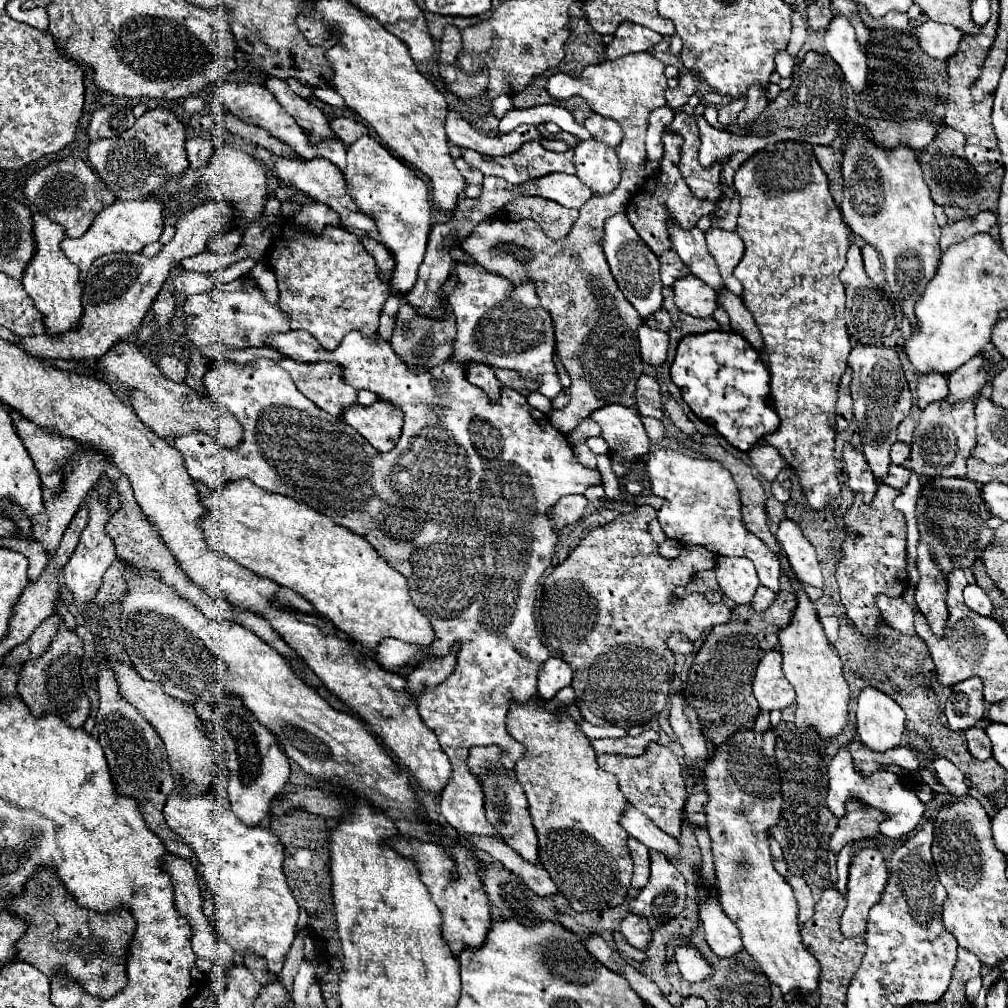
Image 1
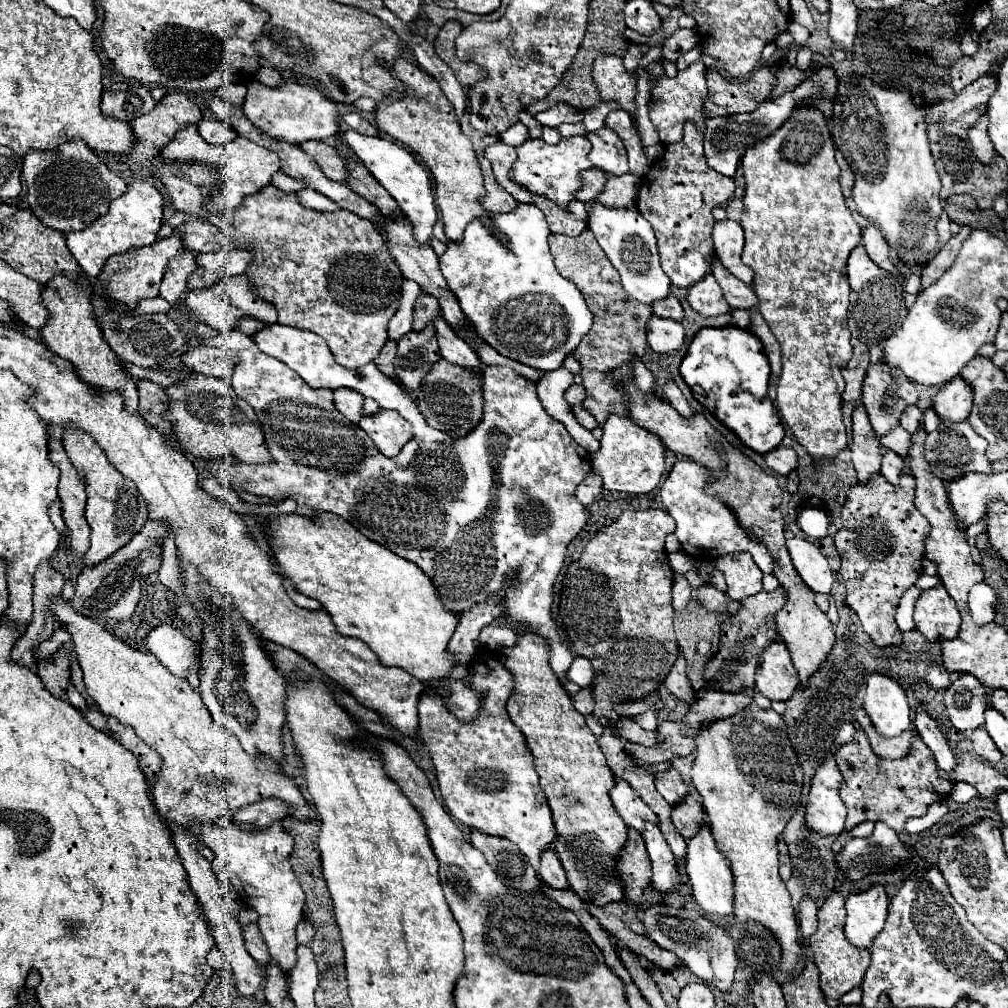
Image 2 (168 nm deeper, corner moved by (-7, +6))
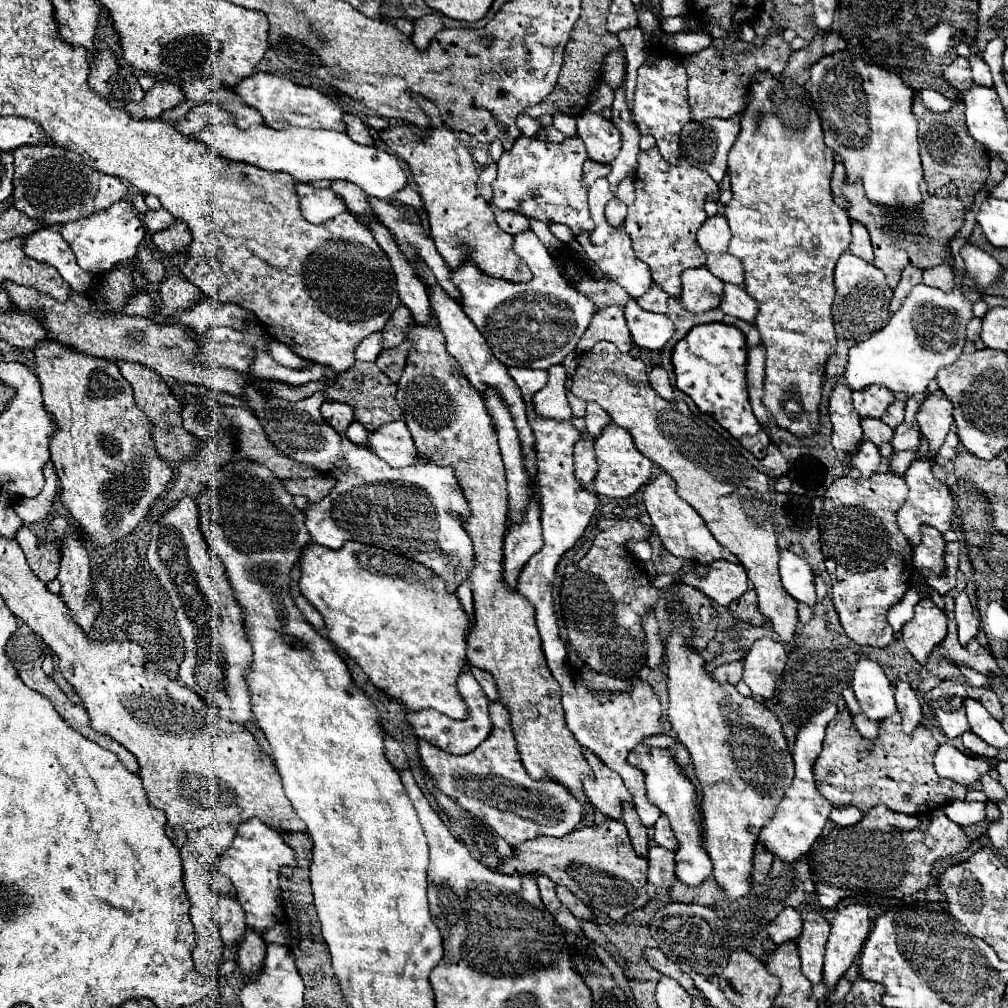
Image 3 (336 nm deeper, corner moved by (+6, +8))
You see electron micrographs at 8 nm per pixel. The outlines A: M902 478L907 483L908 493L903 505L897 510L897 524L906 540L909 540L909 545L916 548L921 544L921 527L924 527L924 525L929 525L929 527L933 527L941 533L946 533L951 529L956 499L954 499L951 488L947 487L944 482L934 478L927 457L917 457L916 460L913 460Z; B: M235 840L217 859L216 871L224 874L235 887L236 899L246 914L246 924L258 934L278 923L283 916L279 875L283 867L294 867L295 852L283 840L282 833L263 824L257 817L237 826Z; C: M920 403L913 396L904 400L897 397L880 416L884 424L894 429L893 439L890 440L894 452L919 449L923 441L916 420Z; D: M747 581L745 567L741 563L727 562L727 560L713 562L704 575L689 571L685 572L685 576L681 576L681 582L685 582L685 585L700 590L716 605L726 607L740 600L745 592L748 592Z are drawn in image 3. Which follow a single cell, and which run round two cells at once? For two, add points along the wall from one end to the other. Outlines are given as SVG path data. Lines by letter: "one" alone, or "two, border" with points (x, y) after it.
A: one
B: one
C: two, border (904, 400), (903, 418), (893, 428)
D: one

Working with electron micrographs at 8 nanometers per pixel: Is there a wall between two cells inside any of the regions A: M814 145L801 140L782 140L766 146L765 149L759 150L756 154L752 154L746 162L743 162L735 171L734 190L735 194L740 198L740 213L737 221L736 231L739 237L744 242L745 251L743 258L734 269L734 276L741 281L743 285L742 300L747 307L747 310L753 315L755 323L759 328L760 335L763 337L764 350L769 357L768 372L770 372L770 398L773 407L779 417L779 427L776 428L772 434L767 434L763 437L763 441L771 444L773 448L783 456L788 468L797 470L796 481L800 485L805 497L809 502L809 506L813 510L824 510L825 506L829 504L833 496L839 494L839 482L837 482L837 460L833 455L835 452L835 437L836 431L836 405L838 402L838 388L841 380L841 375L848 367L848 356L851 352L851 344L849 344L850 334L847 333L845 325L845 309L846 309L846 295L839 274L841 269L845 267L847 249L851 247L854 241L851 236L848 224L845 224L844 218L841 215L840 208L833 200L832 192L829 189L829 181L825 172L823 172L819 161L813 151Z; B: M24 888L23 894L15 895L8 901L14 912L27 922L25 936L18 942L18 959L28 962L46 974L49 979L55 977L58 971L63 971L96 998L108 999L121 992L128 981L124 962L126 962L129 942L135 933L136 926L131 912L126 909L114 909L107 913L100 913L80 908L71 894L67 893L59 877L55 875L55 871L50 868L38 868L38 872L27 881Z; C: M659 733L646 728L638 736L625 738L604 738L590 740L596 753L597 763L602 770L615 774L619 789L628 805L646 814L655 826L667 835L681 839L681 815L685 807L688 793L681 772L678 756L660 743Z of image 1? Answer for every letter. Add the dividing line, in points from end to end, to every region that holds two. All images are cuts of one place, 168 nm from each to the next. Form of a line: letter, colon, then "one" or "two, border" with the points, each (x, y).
A: one
B: one
C: two, border (656, 743), (653, 742), (642, 753), (634, 756), (607, 752), (596, 755)

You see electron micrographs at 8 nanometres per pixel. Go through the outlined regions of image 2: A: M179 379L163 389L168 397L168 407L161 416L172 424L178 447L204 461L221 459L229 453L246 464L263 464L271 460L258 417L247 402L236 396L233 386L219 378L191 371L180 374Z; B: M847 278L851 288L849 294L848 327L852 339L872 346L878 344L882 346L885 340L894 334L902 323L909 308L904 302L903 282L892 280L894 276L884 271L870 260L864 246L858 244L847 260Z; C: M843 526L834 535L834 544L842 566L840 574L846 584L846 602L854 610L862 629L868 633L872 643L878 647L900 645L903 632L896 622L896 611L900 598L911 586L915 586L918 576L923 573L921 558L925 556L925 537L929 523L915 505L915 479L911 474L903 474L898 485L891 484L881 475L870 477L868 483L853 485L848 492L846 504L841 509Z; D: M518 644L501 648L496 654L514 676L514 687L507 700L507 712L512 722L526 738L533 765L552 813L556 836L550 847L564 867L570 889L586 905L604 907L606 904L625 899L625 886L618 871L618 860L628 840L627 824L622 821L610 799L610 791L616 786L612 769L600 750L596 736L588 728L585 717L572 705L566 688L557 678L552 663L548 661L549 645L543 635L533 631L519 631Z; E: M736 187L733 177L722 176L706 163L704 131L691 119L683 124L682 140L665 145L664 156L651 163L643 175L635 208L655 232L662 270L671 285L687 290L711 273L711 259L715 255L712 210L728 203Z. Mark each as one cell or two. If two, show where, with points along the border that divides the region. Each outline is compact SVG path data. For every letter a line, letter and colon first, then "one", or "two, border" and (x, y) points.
A: one
B: one
C: one
D: one
E: one

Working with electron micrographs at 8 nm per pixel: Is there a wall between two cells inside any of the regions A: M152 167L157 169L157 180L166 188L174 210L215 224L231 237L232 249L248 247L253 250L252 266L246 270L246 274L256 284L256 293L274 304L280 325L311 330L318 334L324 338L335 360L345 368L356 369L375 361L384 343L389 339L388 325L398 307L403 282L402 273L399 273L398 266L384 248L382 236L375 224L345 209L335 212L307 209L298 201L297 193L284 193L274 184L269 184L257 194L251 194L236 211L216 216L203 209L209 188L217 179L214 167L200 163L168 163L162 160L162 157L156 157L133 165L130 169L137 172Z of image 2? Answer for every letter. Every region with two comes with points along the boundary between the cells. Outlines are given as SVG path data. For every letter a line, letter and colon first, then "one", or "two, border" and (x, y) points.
A: one

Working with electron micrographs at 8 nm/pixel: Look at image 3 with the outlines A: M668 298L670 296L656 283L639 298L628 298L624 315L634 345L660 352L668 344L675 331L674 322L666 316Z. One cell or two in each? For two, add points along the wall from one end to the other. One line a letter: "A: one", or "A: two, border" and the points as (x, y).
A: two, border (636, 299), (635, 301), (643, 309), (665, 315)

